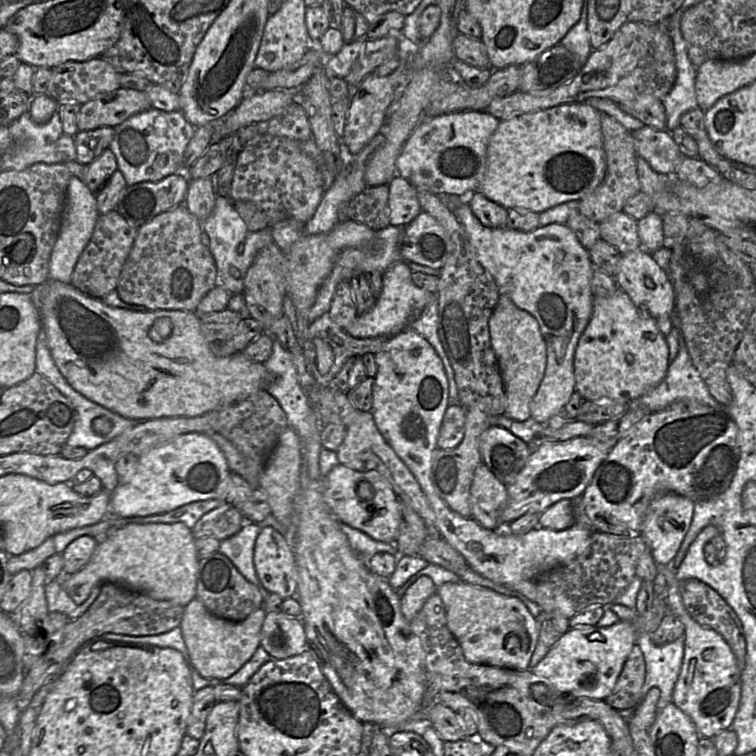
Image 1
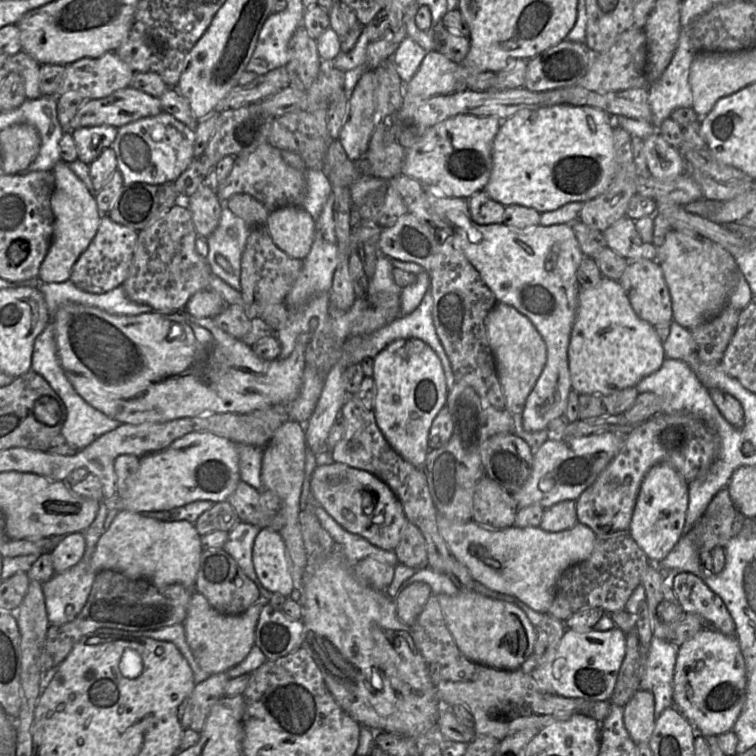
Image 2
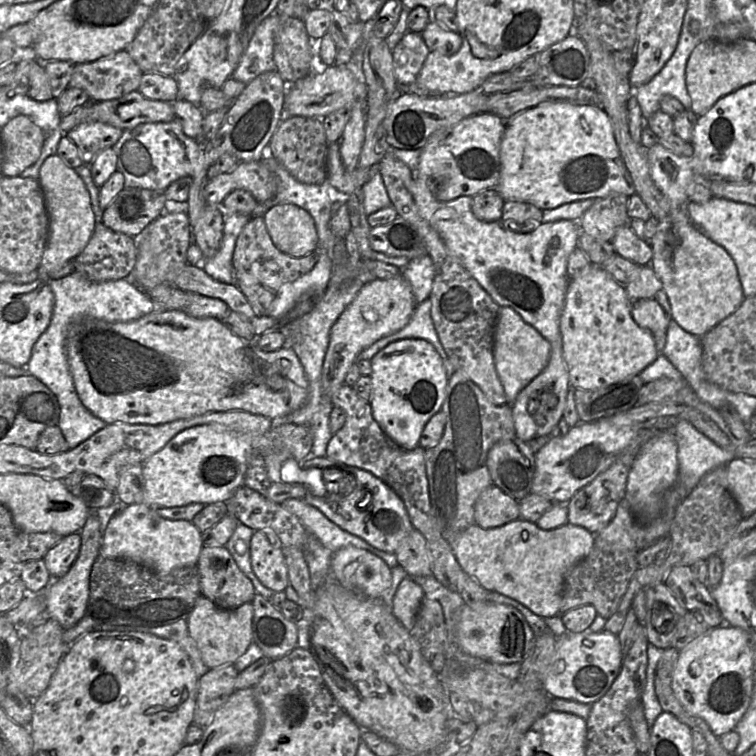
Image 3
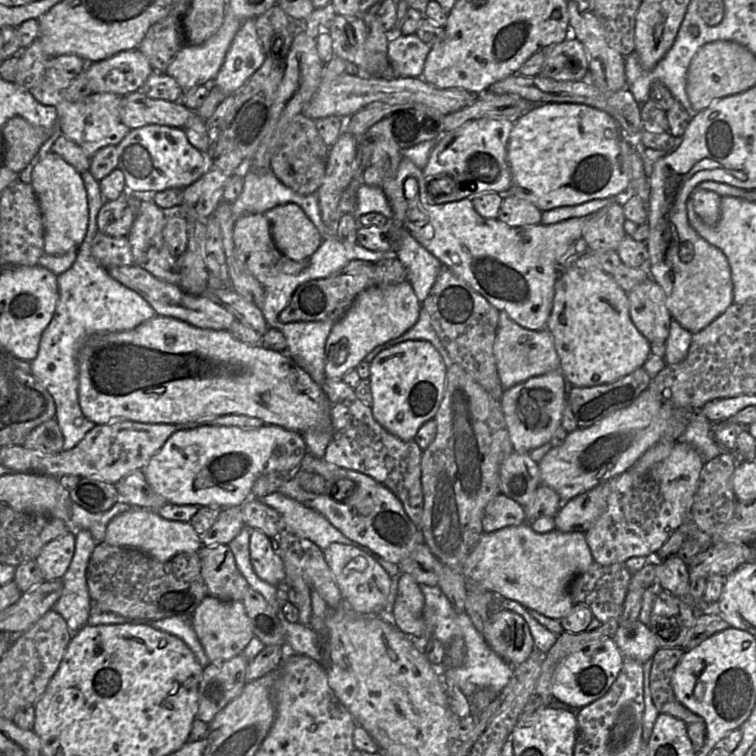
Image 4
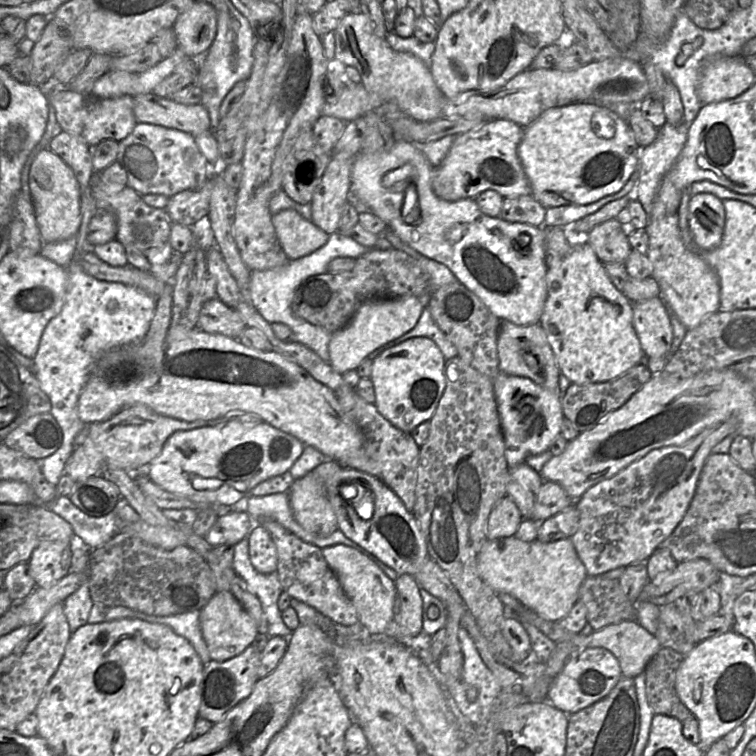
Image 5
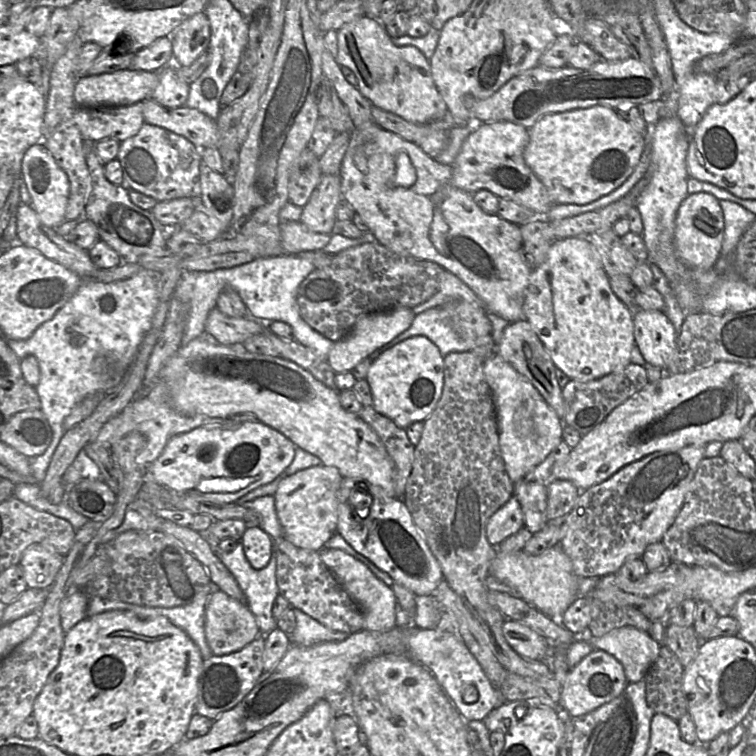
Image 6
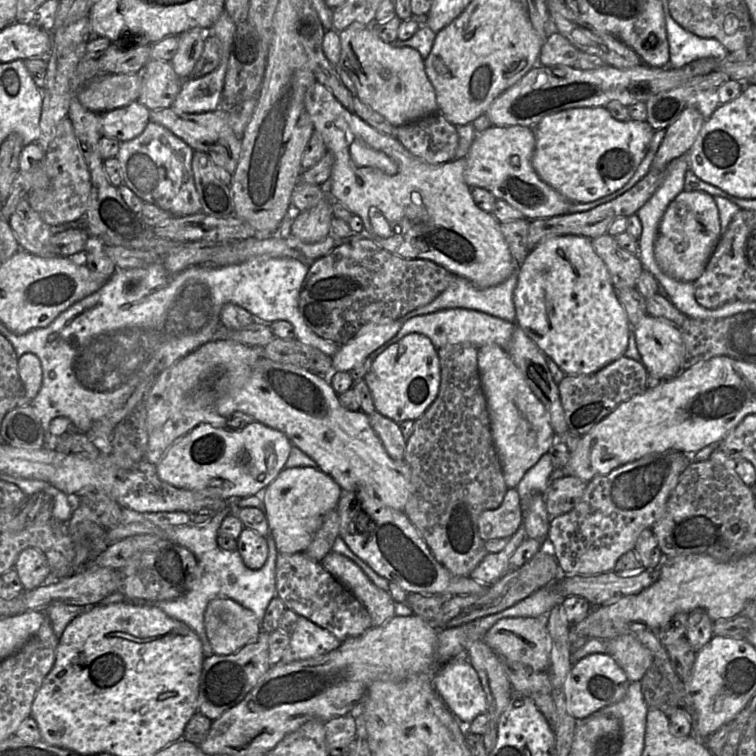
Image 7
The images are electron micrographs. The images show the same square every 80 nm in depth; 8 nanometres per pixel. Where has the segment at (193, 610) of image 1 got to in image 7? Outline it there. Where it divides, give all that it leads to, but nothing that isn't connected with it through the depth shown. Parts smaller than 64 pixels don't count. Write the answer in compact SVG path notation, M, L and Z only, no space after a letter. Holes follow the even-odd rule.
M220 597L209 601L204 613L204 627L213 654L230 655L253 642L261 632L261 622L238 602Z

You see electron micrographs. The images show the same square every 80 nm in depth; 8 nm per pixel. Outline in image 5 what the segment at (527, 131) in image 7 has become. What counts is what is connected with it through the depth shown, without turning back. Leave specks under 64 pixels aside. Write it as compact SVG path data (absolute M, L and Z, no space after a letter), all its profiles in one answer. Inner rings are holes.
M491 119L480 127L456 134L444 159L432 171L435 195L446 201L474 199L485 190L494 190L503 197L531 195L531 186L517 153L523 131L523 127L511 120Z

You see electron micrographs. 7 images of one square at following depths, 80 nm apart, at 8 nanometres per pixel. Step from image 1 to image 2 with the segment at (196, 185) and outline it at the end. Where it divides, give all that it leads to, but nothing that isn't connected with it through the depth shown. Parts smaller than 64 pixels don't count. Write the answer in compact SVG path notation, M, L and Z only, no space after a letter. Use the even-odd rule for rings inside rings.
M202 183L189 196L187 208L199 237L207 238L218 226L221 216L221 202L215 189L209 183Z

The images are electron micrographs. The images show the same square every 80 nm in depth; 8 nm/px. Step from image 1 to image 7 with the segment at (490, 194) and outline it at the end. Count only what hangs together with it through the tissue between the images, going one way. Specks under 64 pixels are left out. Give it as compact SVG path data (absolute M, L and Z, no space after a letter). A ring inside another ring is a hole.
M580 107L580 108L570 108L564 111L560 111L557 113L553 113L545 116L536 126L533 127L535 134L535 148L532 155L532 166L538 176L554 188L557 192L559 192L562 196L564 196L570 202L576 203L588 203L600 199L604 196L608 196L613 192L622 188L634 175L637 170L639 164L643 160L647 148L653 138L655 130L651 127L651 125L647 121L619 121L616 120L610 112L606 109L606 107Z

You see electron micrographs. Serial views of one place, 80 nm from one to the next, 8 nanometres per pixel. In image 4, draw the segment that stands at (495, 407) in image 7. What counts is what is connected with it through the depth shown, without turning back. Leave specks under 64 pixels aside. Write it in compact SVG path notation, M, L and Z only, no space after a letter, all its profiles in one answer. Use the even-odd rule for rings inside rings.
M560 370L531 377L503 391L499 400L508 429L513 451L529 453L532 449L550 442L562 424L565 407L565 380Z

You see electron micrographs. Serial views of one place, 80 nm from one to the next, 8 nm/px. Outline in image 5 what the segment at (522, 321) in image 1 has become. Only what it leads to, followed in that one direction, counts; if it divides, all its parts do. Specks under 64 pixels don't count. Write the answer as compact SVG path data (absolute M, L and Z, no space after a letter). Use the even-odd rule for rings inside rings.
M500 320L497 335L497 356L499 370L502 373L529 378L548 390L559 391L560 370L546 335L539 324L516 325L508 320Z

